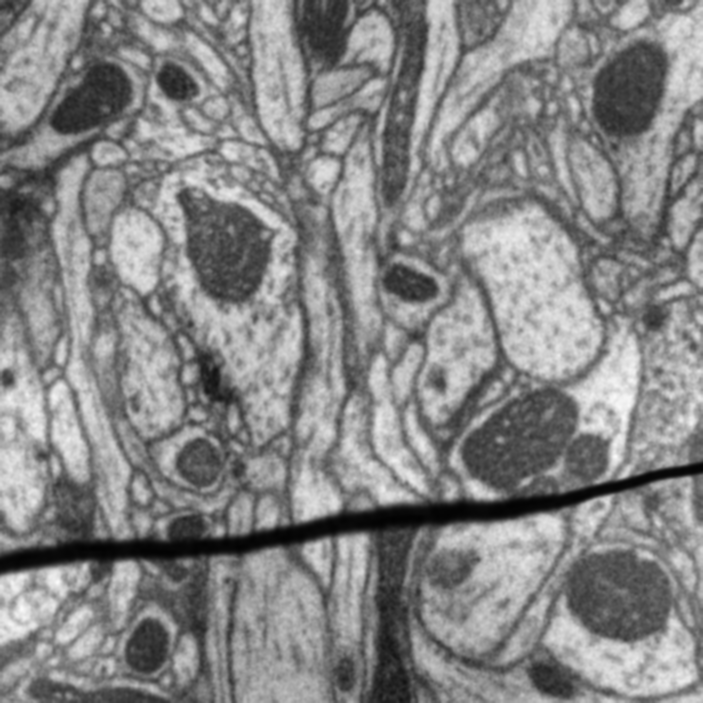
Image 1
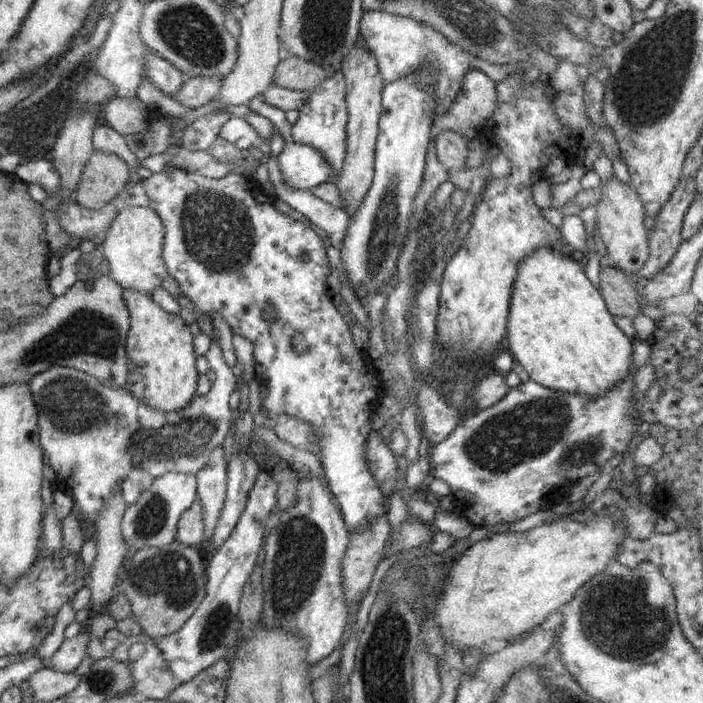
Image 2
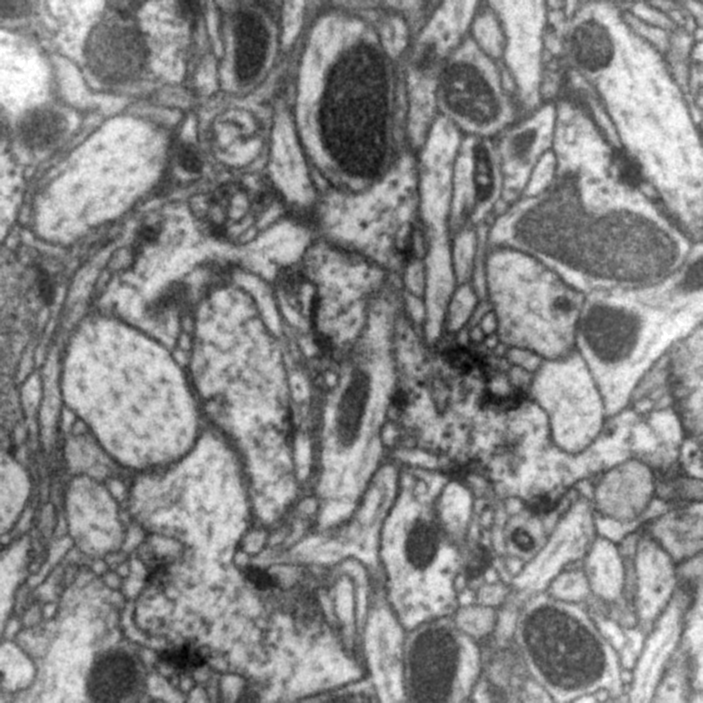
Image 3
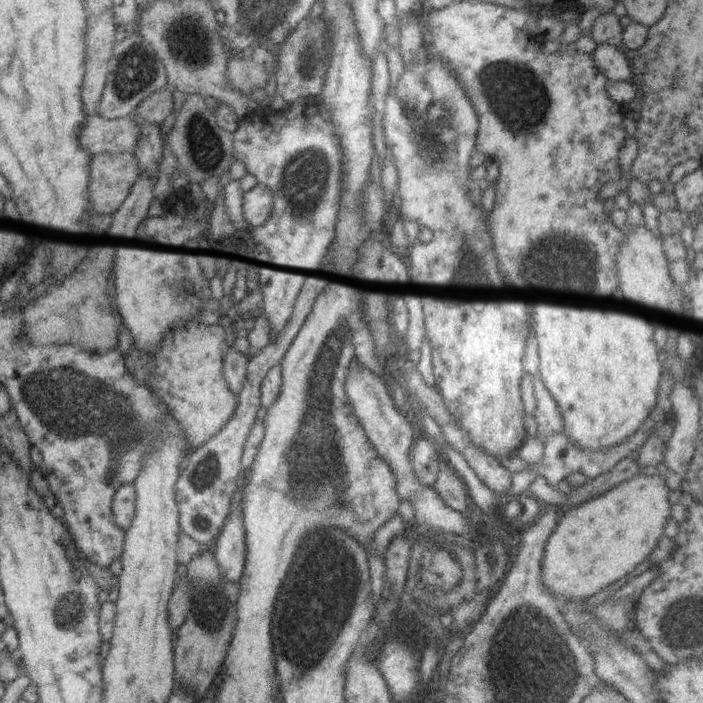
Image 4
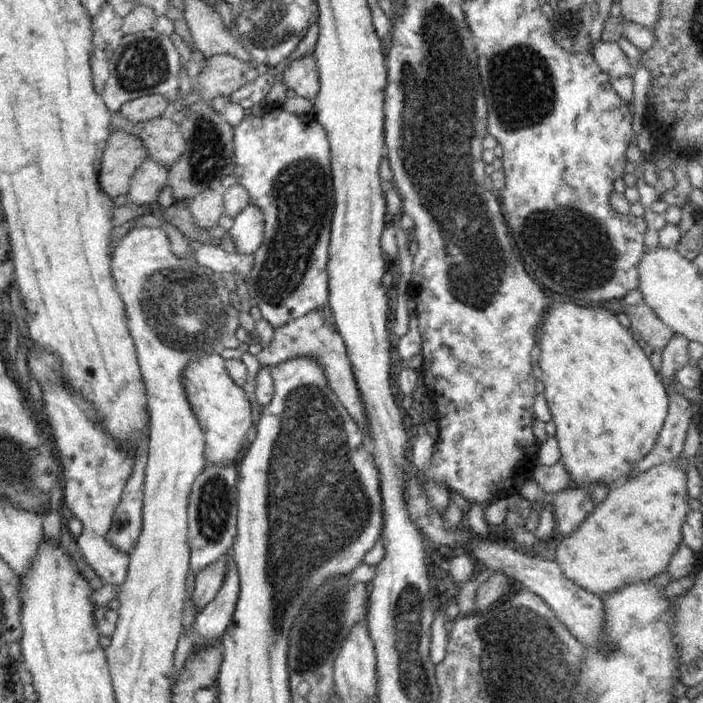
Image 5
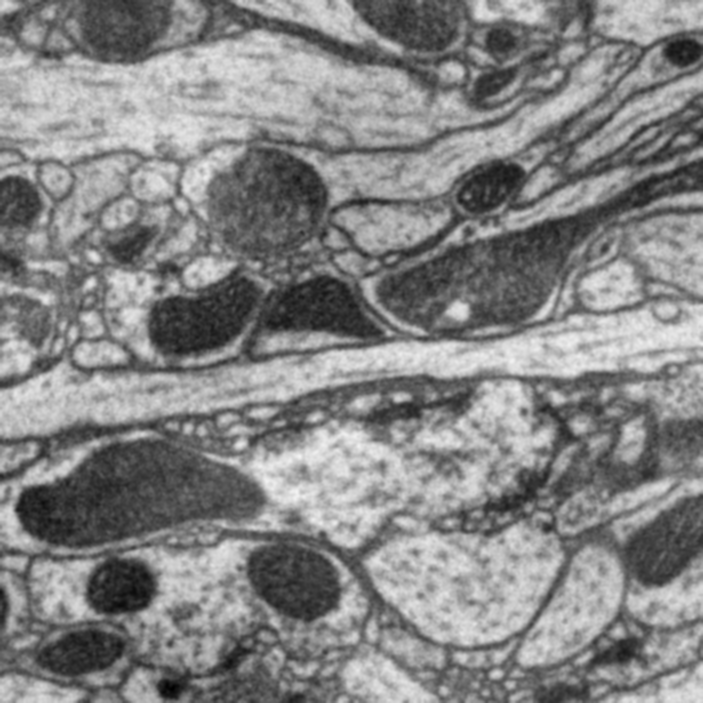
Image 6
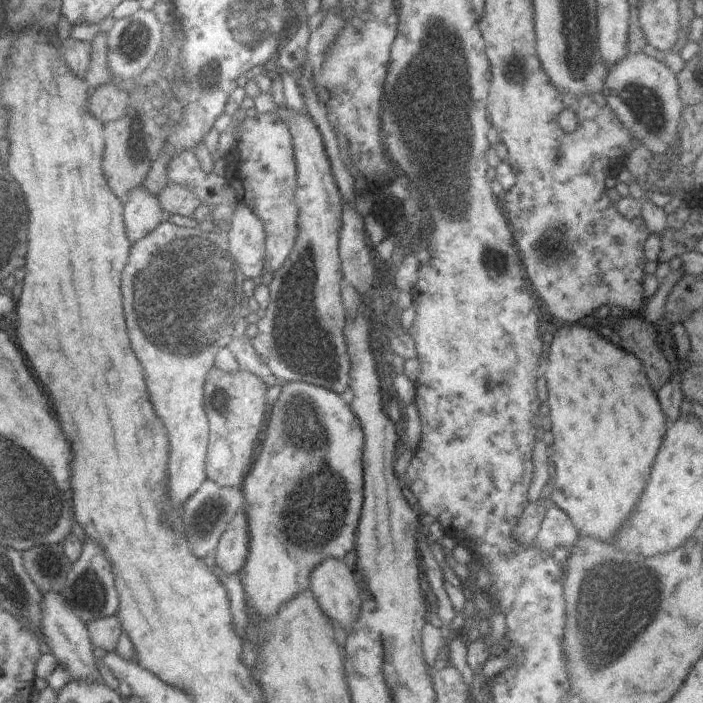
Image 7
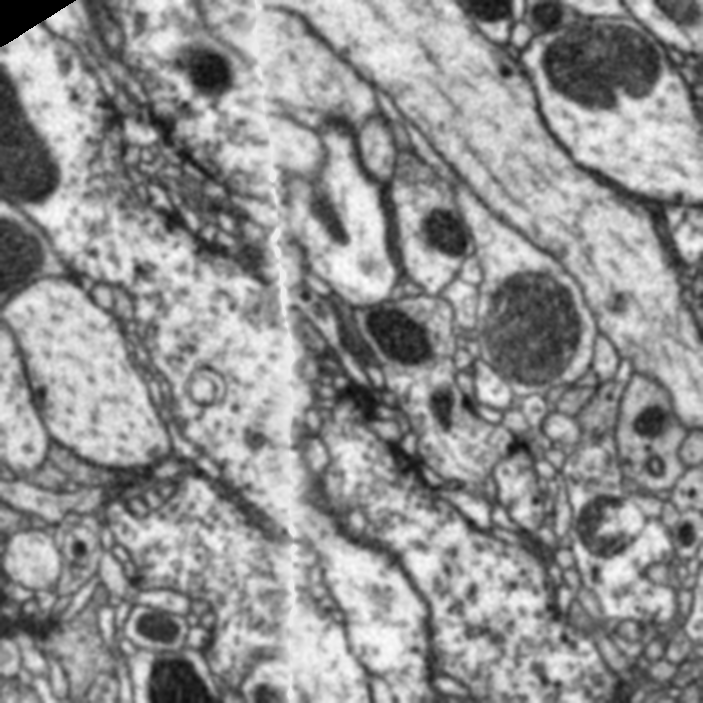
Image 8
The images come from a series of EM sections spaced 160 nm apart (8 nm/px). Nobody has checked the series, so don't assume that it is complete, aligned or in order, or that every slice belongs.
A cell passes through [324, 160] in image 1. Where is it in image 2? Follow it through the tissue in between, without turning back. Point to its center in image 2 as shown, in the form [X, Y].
[304, 168]

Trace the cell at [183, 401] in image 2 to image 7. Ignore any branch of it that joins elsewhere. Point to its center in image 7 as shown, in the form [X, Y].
[235, 402]

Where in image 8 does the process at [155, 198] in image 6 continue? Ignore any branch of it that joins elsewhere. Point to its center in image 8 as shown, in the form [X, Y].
[604, 365]

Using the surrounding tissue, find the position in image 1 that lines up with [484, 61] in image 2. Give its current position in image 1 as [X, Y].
[485, 57]

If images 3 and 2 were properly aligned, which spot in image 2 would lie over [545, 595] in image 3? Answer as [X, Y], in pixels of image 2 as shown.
[204, 92]

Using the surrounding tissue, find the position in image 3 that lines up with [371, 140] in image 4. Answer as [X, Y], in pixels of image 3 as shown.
[366, 577]

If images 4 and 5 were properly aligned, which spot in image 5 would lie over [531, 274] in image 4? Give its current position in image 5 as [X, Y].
[535, 250]

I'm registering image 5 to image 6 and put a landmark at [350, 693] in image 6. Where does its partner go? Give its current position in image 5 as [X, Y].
[690, 271]

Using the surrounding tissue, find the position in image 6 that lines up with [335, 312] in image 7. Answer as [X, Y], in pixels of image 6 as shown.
[295, 347]

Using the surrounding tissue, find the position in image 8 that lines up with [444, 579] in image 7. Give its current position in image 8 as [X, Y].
[171, 193]

